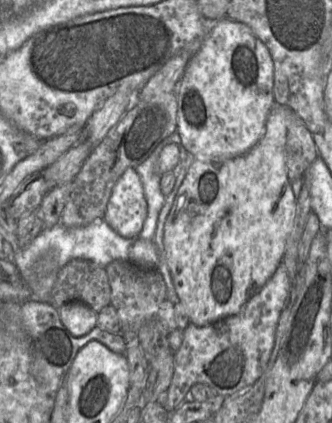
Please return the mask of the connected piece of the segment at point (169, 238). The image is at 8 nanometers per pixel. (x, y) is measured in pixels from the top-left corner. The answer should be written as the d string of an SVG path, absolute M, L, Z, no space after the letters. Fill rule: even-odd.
M275 104L266 120L263 136L252 149L243 155L227 159L199 160L195 159L189 167L187 174L175 196L170 212L164 224L163 245L167 266L179 302L184 307L184 312L191 324L205 326L227 316L238 313L247 301L261 290L267 281L273 276L277 267L282 262L286 242L293 227L296 213L296 199L288 178L285 163L285 144L288 125L295 113L289 106Z

